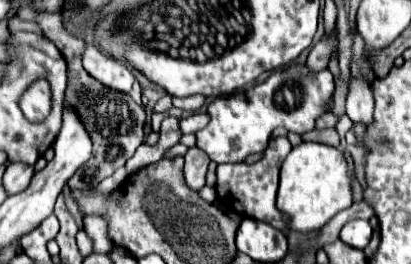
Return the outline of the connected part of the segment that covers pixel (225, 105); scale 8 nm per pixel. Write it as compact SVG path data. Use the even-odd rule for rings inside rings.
M302 65L302 67L290 67L286 71L274 71L268 77L268 81L258 83L252 89L242 89L242 91L236 91L226 97L216 97L208 105L210 123L196 133L196 145L202 151L206 151L206 155L216 163L240 163L248 155L264 151L268 145L270 133L276 127L284 127L298 135L314 129L314 121L326 111L326 105L328 105L332 93L334 93L334 79L328 69L324 69L320 73L310 73L310 69L306 69L306 65Z

